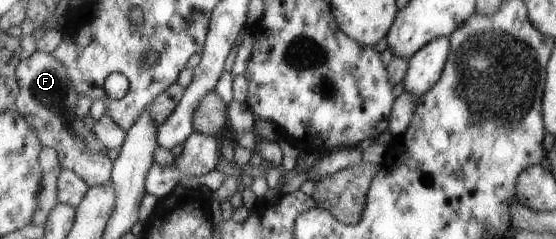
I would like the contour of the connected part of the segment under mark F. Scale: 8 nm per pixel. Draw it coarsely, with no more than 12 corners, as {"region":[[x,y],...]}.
{"region":[[51,53],[24,55],[17,110],[62,169],[105,185],[114,162],[75,114]]}

